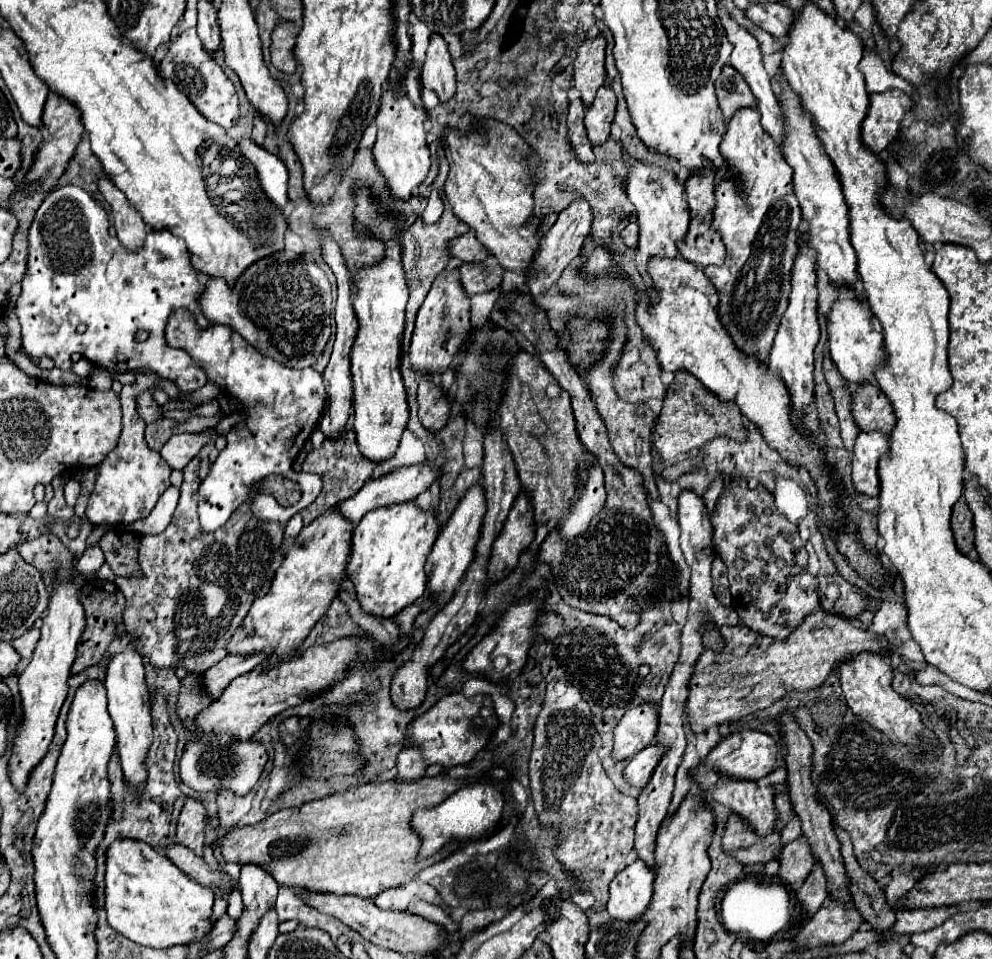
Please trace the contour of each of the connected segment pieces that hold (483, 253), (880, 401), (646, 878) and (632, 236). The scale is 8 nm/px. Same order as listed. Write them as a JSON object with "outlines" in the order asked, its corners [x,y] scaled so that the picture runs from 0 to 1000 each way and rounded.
{"outlines":[[[[470,242],[464,248],[458,248],[454,252],[454,265],[466,273],[486,273],[494,263],[480,250],[478,242]]],[[[873,398],[863,405],[859,415],[859,432],[865,446],[871,450],[889,450],[897,455],[901,448],[903,432],[897,417],[881,398]]],[[[647,897],[623,909],[615,920],[615,938],[611,943],[615,957],[637,961],[647,955],[657,936],[657,916],[659,911],[655,911],[655,905]]],[[[635,231],[627,242],[625,242],[625,248],[629,250],[629,254],[633,259],[641,259],[643,254],[643,236],[639,236],[639,231]]]]}

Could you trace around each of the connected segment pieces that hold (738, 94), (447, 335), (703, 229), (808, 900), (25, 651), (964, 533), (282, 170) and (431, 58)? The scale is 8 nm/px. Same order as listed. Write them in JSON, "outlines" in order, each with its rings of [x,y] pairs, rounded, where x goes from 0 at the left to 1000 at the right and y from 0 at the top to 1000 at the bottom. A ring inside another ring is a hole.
{"outlines":[[[[732,67],[728,77],[724,79],[722,98],[724,98],[724,108],[726,108],[726,115],[728,115],[732,127],[736,127],[736,123],[746,113],[762,113],[764,111],[764,104],[758,98],[754,86],[736,67]]],[[[462,282],[458,284],[446,284],[427,317],[421,323],[419,330],[419,342],[415,348],[415,359],[413,359],[413,380],[421,388],[421,384],[427,382],[442,382],[442,384],[452,384],[458,375],[458,369],[462,367],[462,361],[466,359],[466,352],[470,352],[470,344],[474,342],[474,315],[470,304],[464,298],[462,292]]],[[[712,175],[712,177],[698,179],[694,184],[692,192],[690,192],[692,211],[696,215],[696,236],[694,236],[694,242],[692,242],[690,250],[683,252],[683,261],[685,261],[688,269],[692,269],[694,273],[704,275],[706,279],[710,279],[714,275],[728,275],[730,269],[732,269],[730,252],[716,238],[716,227],[718,227],[718,219],[720,219],[720,190],[722,190],[722,177]]],[[[821,901],[821,905],[819,905],[817,913],[813,916],[813,920],[802,928],[802,936],[804,936],[806,943],[810,943],[810,951],[815,955],[819,955],[821,951],[827,949],[827,945],[835,936],[833,916],[829,911],[829,903]]],[[[28,657],[26,661],[22,661],[20,665],[16,665],[16,667],[12,669],[14,678],[22,684],[24,690],[30,688],[30,684],[32,684],[32,680],[34,680],[34,674],[36,674],[38,665],[40,665],[40,659],[38,659],[38,657]]],[[[964,526],[960,532],[960,555],[964,569],[970,578],[976,578],[982,571],[982,538],[976,528]]],[[[240,146],[244,161],[256,171],[262,194],[268,206],[280,217],[286,219],[290,213],[290,175],[286,169],[270,158],[266,152],[260,152],[254,146]]],[[[442,35],[433,38],[433,48],[431,48],[429,65],[425,69],[423,83],[427,90],[438,94],[446,106],[458,100],[460,77],[456,69],[456,58],[454,58],[450,42]]]]}

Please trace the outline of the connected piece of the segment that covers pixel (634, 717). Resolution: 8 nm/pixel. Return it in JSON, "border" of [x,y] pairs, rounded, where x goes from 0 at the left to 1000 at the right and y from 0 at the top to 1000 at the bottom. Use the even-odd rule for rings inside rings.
{"border":[[[641,736],[633,740],[623,757],[619,759],[619,780],[617,790],[623,795],[633,795],[645,782],[657,776],[663,759],[661,736]]]}

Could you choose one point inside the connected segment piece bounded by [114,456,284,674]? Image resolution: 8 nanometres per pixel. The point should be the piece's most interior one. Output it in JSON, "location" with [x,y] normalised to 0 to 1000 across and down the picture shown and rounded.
{"location":[199,612]}

